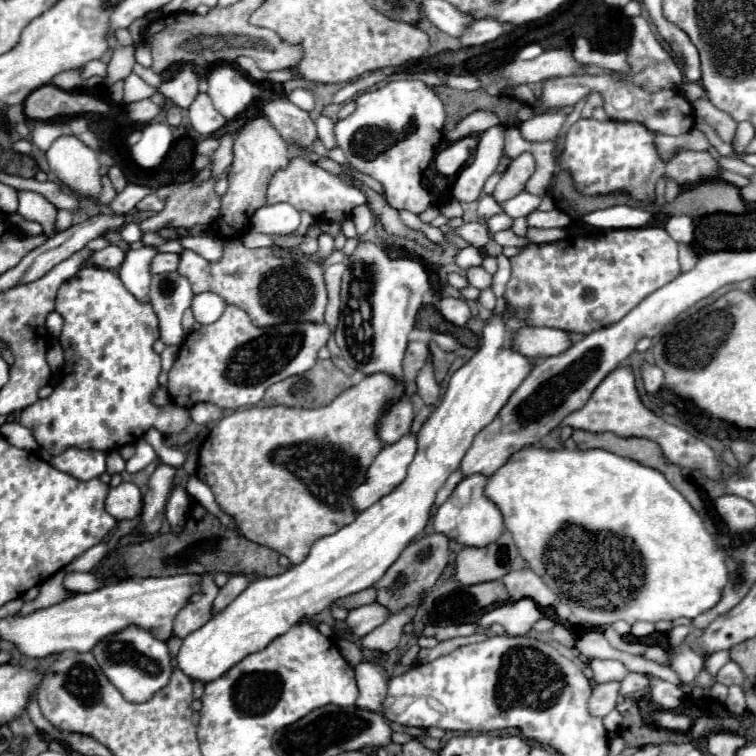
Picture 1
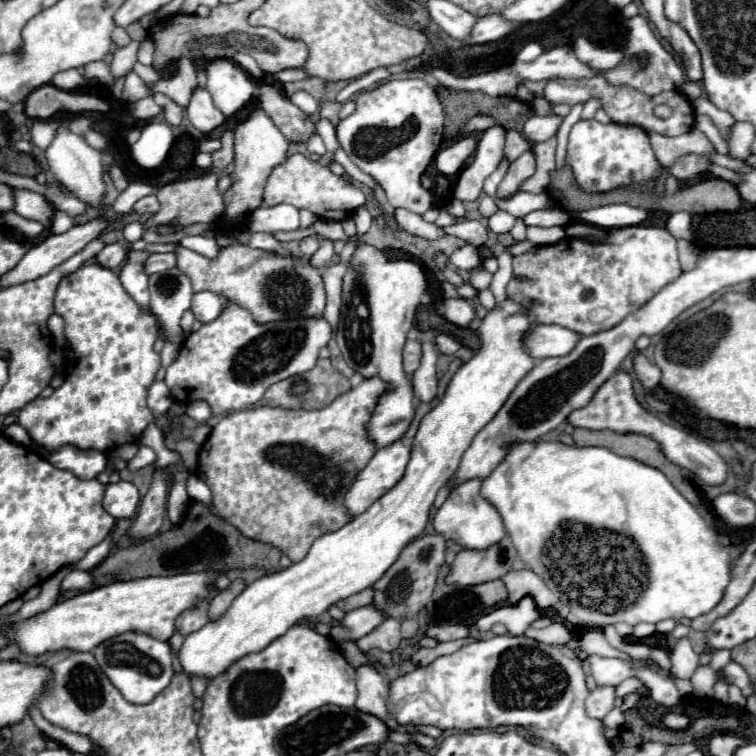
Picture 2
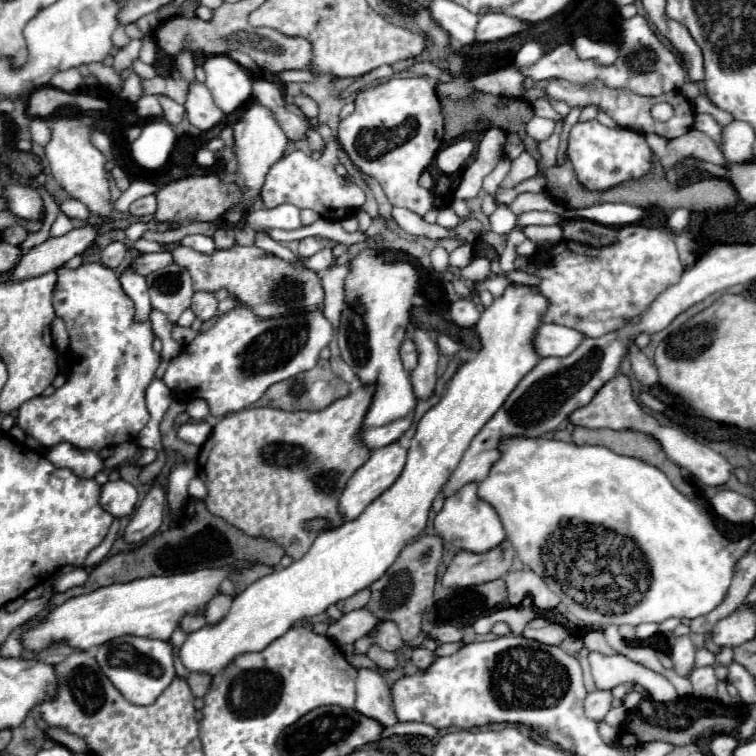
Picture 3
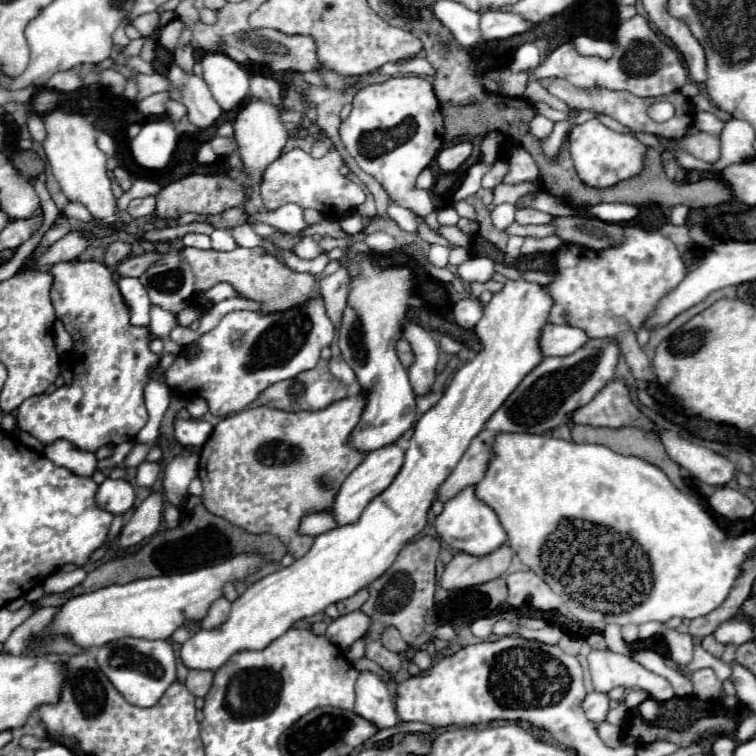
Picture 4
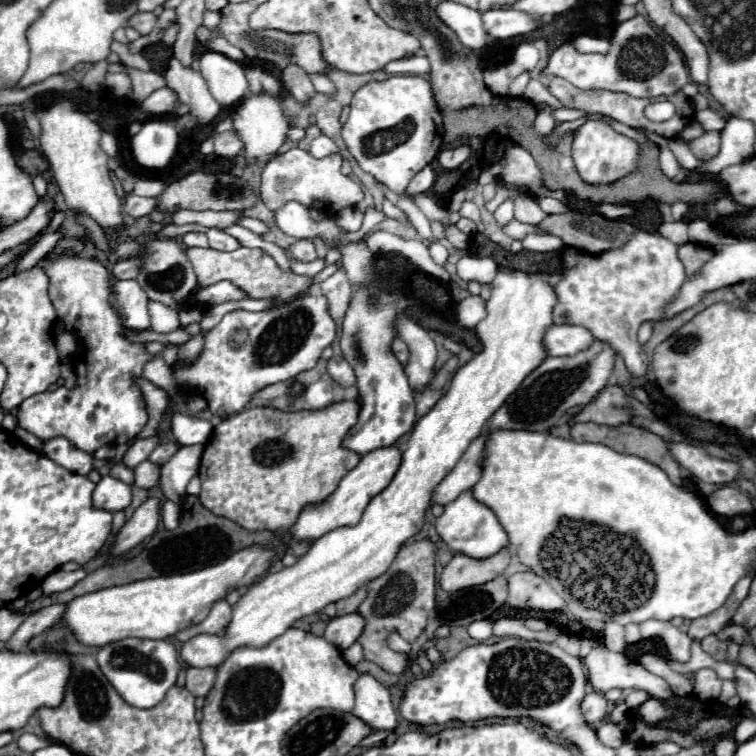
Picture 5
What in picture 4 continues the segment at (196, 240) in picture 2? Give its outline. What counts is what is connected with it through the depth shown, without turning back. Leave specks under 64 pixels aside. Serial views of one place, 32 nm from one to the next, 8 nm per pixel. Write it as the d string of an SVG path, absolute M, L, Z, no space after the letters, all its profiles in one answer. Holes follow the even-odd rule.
M186 234L182 238L182 246L192 246L192 248L198 248L198 250L212 250L212 242L204 234Z

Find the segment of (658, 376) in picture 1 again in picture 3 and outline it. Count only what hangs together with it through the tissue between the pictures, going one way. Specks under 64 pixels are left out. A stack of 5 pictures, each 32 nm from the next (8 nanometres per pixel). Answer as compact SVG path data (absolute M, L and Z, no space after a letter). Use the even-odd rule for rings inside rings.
M634 342L630 344L628 360L630 360L634 376L636 376L636 380L640 384L644 384L646 388L652 388L658 382L658 370L656 370L656 366L644 356L642 350L638 350L638 346Z

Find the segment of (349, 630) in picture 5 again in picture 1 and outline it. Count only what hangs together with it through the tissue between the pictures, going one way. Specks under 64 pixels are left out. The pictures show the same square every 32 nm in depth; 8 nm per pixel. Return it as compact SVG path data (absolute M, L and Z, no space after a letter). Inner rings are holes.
M372 602L372 604L366 604L366 606L350 610L350 614L346 618L346 624L348 624L348 628L350 628L352 634L366 636L376 626L384 624L384 620L388 616L390 616L390 610L386 606L382 606L378 602Z

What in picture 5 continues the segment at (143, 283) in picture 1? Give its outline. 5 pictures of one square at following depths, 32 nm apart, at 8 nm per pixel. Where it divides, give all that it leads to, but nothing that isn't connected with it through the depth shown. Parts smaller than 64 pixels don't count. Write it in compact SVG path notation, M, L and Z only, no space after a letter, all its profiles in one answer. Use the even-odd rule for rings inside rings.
M118 280L112 284L112 304L124 314L124 324L132 330L148 330L148 296L136 280Z

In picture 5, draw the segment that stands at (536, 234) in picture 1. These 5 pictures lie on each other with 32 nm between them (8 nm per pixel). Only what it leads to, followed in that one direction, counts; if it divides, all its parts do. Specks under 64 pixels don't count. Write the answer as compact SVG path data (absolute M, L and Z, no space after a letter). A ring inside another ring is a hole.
M512 220L510 224L506 224L504 226L504 232L510 236L510 238L524 238L526 234L546 234L546 230L542 230L542 228L536 228L536 226L532 226L532 224L522 224L522 222L518 222L518 220Z

